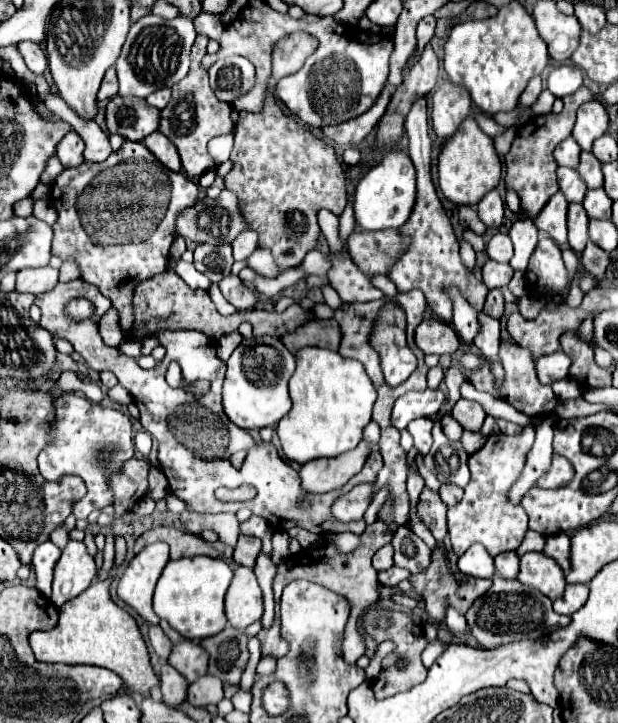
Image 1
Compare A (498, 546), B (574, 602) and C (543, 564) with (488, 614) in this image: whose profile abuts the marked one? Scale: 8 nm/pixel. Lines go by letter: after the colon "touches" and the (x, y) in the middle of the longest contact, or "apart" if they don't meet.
A: apart
B: touches (557, 612)
C: touches (534, 588)

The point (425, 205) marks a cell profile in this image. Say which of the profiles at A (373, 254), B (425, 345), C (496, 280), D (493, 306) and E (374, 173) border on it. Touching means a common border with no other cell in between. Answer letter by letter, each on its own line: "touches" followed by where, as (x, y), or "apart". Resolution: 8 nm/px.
A: touches (404, 251)
B: touches (442, 320)
C: touches (484, 283)
D: touches (485, 300)
E: touches (415, 188)

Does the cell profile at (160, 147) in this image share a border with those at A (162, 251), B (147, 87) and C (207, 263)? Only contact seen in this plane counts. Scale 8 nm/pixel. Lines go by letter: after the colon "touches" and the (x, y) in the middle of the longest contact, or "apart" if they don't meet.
A: touches (158, 159)
B: apart
C: apart

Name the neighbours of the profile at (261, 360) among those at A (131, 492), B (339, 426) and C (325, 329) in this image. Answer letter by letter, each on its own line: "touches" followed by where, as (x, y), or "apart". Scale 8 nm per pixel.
A: apart
B: touches (288, 391)
C: touches (286, 347)

